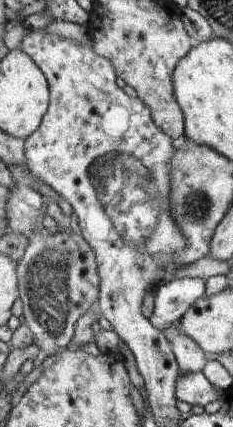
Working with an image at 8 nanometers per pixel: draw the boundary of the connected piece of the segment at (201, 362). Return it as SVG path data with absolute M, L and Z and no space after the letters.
M180 322L174 323L164 332L169 343L172 344L180 369L185 373L203 371L208 364L207 356L197 342L181 331Z

